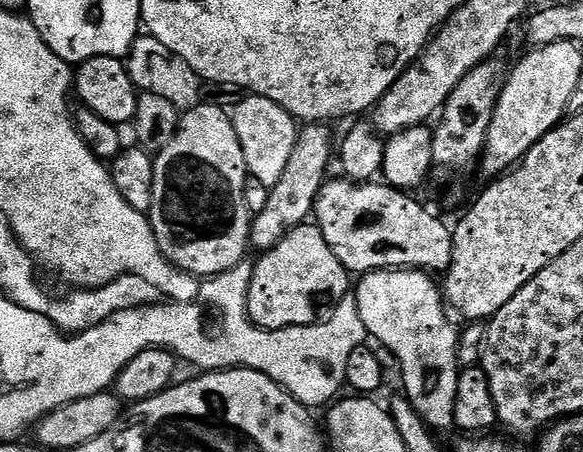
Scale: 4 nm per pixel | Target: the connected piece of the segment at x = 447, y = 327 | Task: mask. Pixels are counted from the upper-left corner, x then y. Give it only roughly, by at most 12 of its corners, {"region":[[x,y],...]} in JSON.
{"region":[[431,272],[355,282],[429,429],[454,426],[460,333]]}

